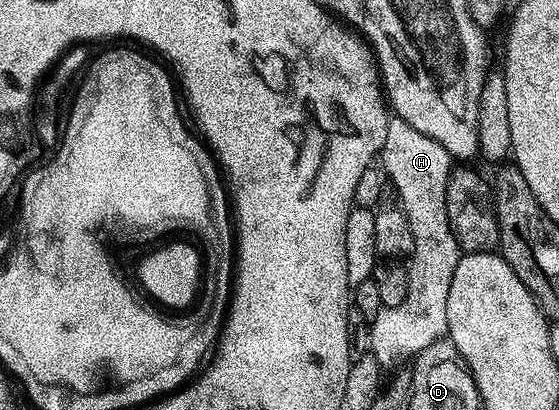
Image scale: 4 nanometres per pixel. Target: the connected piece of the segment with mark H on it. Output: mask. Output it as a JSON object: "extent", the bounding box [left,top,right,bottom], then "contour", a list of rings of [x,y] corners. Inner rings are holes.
{"extent":[368,116,462,368],"contour":[[[392,116],[388,119],[386,140],[381,148],[379,161],[386,175],[387,181],[396,189],[398,205],[404,210],[406,220],[409,221],[410,231],[413,232],[414,250],[407,263],[410,276],[410,288],[397,306],[384,306],[378,316],[370,319],[368,327],[368,344],[370,352],[377,358],[381,368],[388,368],[399,358],[411,359],[430,348],[435,342],[441,341],[447,335],[448,321],[446,320],[446,300],[450,300],[450,280],[454,280],[454,268],[458,268],[458,260],[462,256],[460,246],[454,240],[454,232],[450,228],[450,220],[446,216],[446,180],[454,168],[451,154],[438,144],[438,140],[430,140],[430,136],[422,136],[418,128],[410,128],[406,120]]]}

